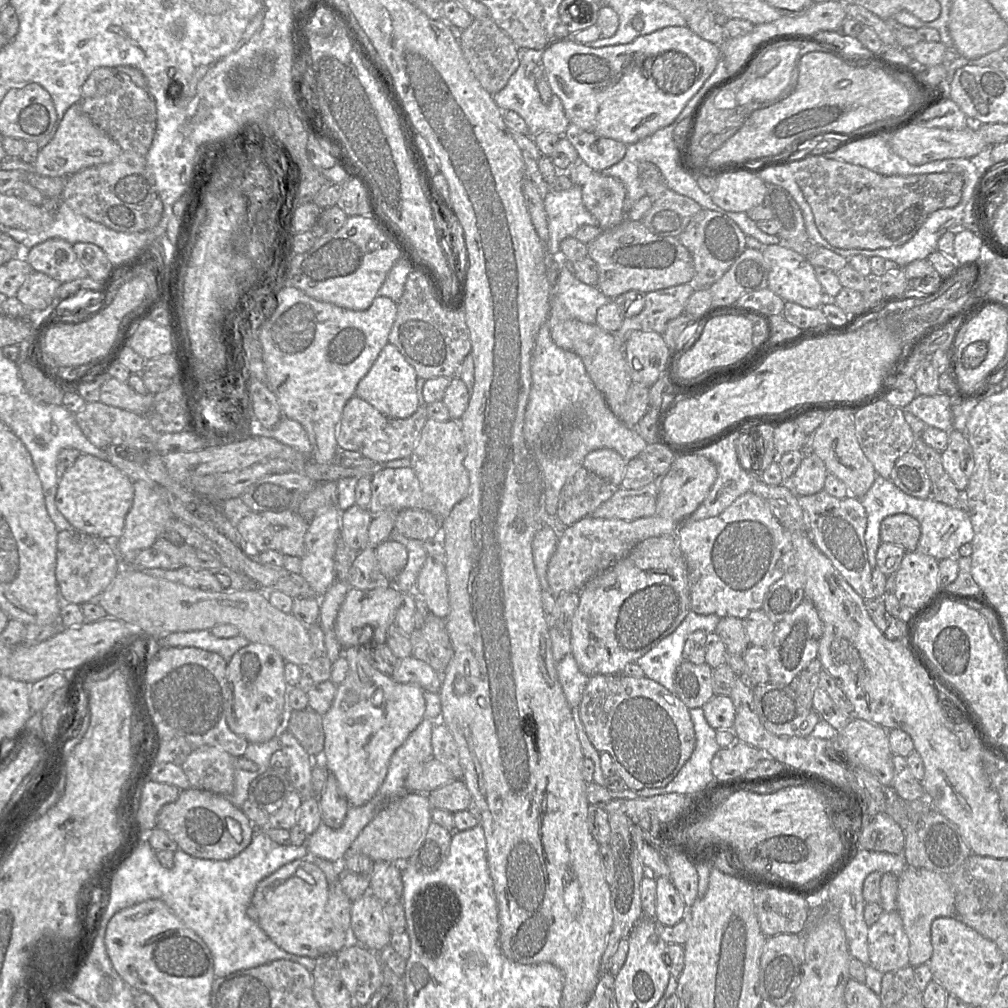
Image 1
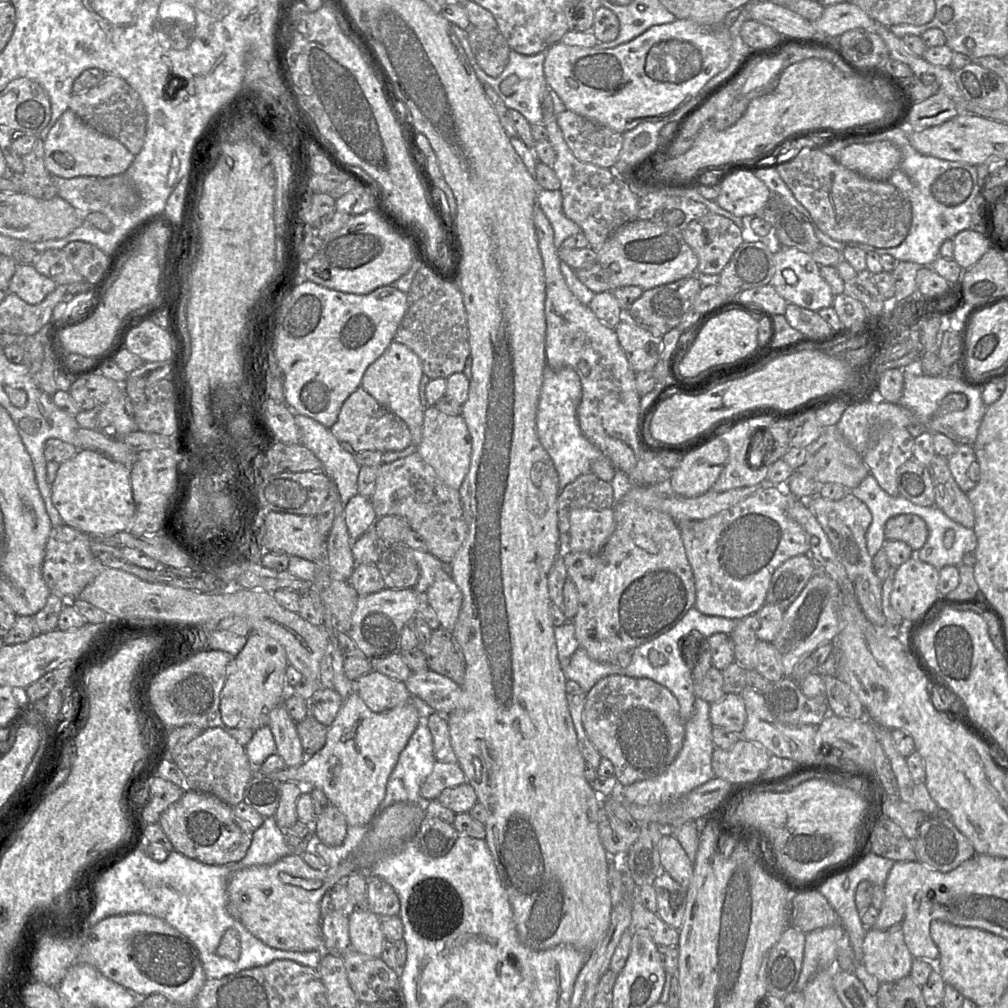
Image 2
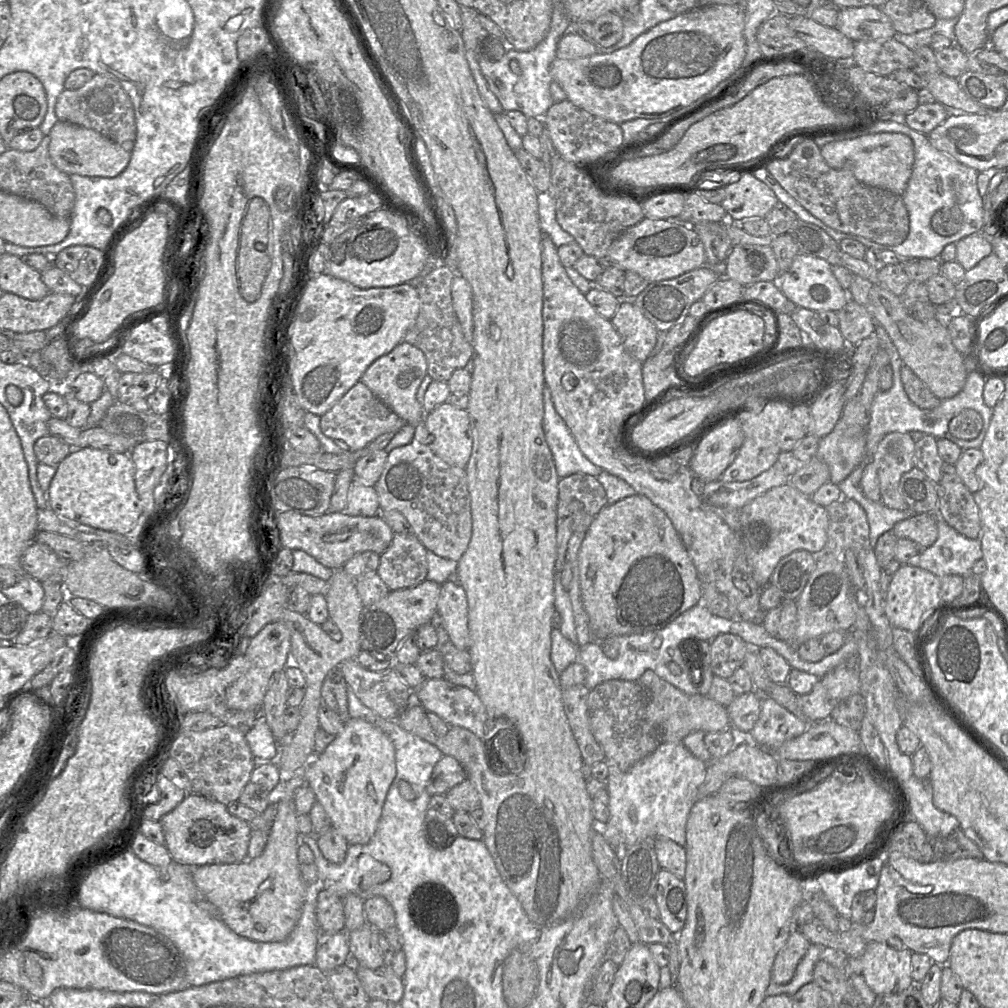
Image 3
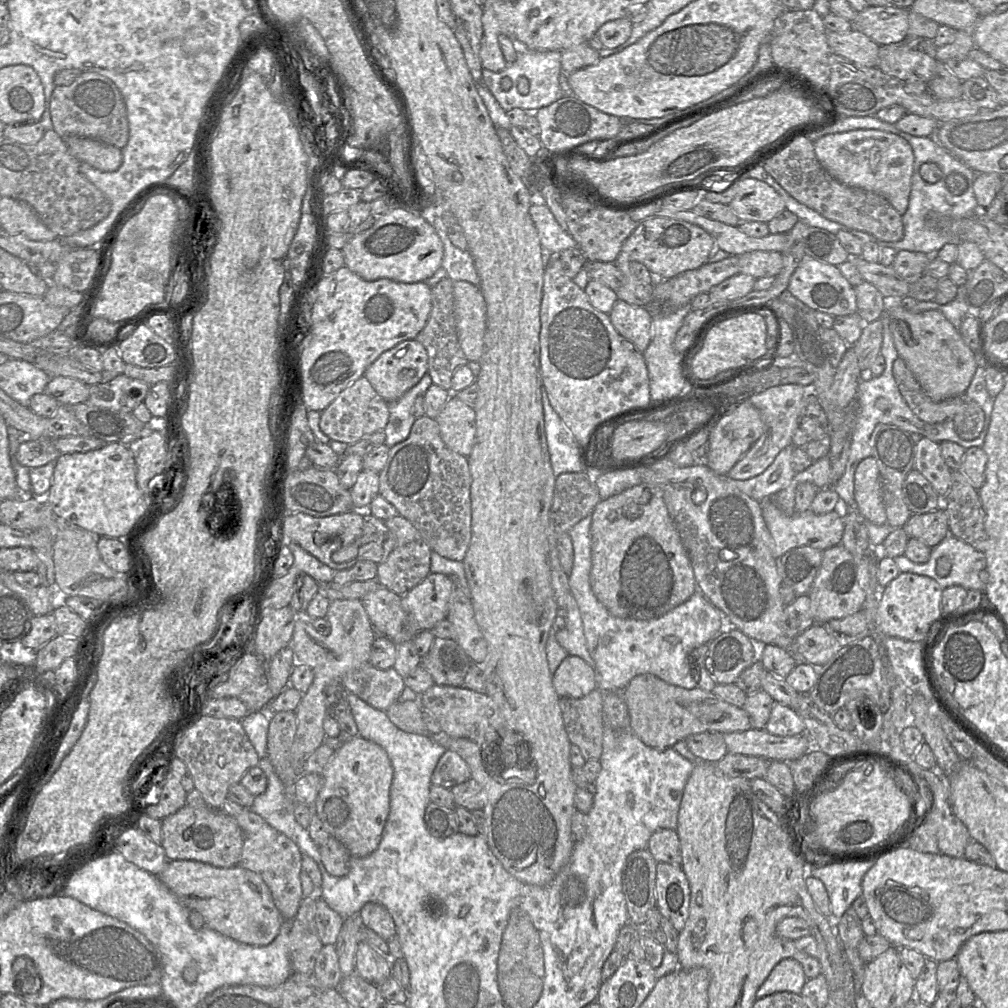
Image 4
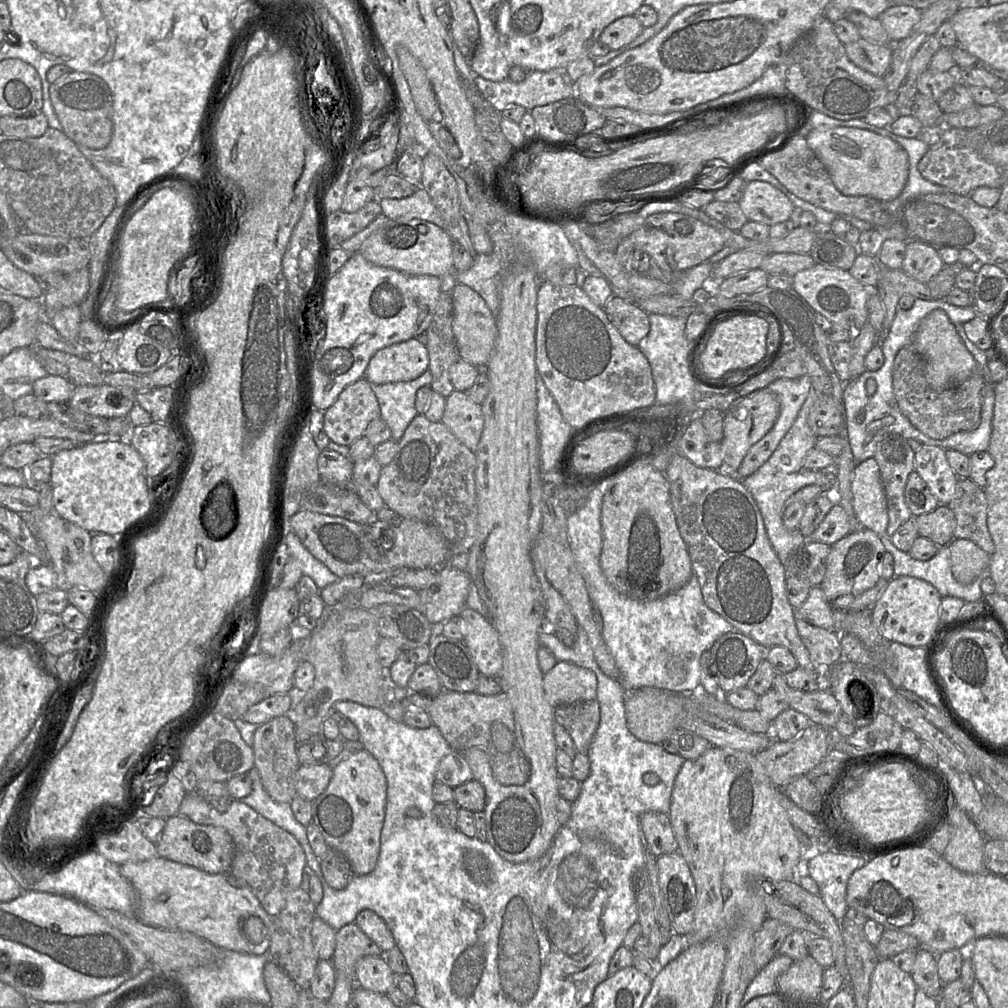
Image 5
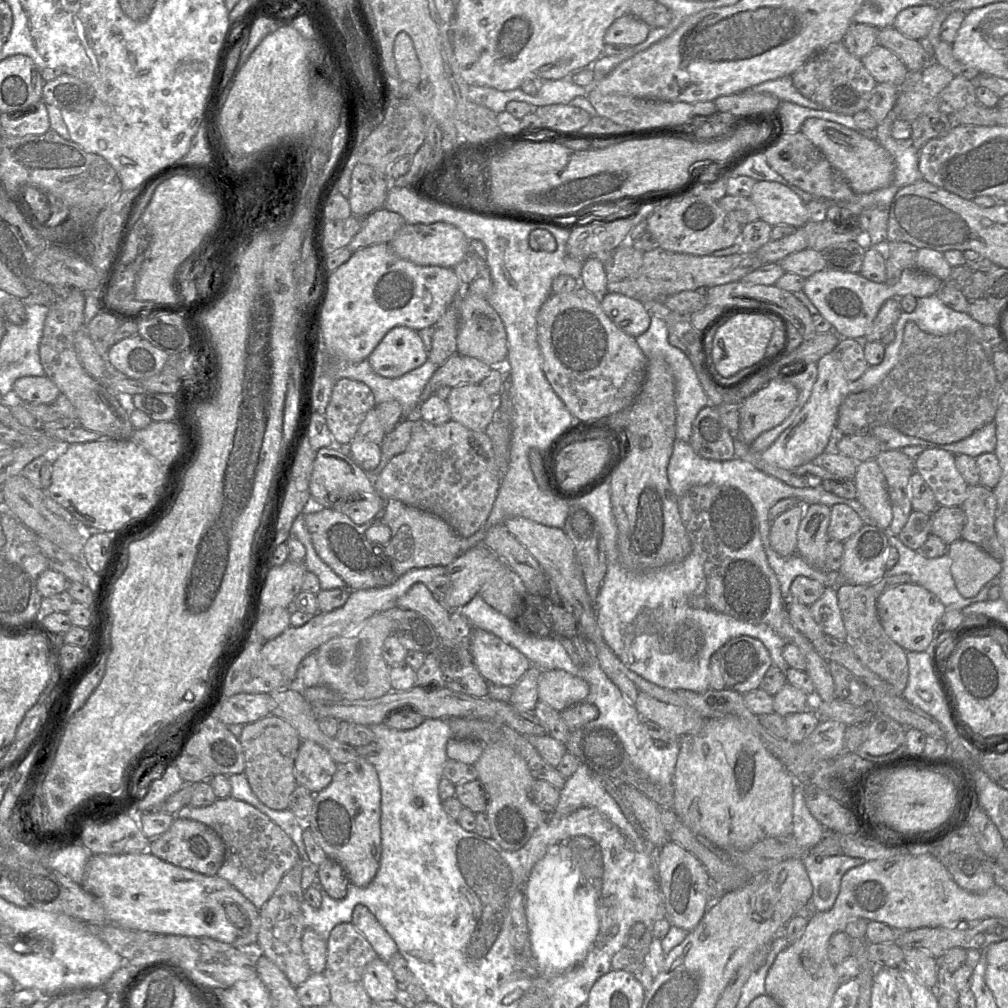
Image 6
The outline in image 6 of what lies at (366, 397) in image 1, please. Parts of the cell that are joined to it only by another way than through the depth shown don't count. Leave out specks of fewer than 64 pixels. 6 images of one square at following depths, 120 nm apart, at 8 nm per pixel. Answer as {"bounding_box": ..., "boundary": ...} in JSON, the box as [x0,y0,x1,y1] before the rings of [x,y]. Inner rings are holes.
{"bounding_box":[367,326,428,378],"boundary":[[[397,326],[386,333],[367,360],[378,375],[398,378],[423,365],[428,352],[418,331]]]}

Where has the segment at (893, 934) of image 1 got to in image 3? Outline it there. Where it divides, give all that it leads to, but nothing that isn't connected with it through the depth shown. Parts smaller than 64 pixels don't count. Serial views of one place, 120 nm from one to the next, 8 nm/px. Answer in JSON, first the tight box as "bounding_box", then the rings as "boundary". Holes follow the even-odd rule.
{"bounding_box":[861,942,914,994],"boundary":[[[869,942],[861,957],[862,975],[876,994],[900,993],[914,984],[908,949],[895,949],[887,943]]]}

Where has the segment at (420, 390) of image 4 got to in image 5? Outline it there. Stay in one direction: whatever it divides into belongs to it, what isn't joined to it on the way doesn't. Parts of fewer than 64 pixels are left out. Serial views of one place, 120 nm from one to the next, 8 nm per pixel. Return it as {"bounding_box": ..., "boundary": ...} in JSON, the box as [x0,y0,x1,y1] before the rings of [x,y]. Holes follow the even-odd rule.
{"bounding_box":[370,369,432,441],"boundary":[[[427,369],[412,381],[370,383],[380,407],[380,417],[389,427],[392,439],[399,441],[403,436],[410,422],[418,414],[415,408],[417,390],[422,386],[430,386],[431,382],[432,375]]]}

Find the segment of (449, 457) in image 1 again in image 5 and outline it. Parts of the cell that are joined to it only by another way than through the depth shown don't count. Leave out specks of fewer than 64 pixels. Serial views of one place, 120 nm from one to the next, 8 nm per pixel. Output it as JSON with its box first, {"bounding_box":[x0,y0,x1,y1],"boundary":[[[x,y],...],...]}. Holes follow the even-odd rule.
{"bounding_box":[441,389,484,452],"boundary":[[[454,389],[446,398],[441,422],[462,444],[475,452],[484,425],[481,404],[470,400],[466,392]]]}

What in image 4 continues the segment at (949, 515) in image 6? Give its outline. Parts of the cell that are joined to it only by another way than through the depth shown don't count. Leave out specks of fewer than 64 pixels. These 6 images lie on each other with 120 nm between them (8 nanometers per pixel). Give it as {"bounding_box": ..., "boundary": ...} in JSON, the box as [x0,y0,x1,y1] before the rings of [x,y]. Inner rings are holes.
{"bounding_box":[902,506,949,548],"boundary":[[[943,506],[924,514],[911,514],[902,527],[910,538],[916,538],[933,548],[949,532],[948,518]]]}

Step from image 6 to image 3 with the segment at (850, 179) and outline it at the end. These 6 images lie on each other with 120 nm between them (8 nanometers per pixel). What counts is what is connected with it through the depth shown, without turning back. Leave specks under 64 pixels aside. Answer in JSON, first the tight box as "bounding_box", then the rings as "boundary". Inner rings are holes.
{"bounding_box":[821,133,914,195],"boundary":[[[875,133],[825,144],[821,155],[833,169],[848,170],[863,184],[901,195],[905,191],[914,166],[914,145],[901,133]]]}

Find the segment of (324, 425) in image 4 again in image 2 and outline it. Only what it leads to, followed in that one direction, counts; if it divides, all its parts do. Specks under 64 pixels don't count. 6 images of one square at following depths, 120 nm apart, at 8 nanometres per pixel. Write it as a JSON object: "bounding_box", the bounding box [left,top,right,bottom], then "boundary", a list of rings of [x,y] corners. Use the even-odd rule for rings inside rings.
{"bounding_box":[330,386,412,453],"boundary":[[[361,386],[344,401],[337,421],[330,428],[330,431],[339,442],[348,442],[355,453],[366,450],[382,453],[400,451],[412,443],[411,433],[406,423],[380,405]]]}

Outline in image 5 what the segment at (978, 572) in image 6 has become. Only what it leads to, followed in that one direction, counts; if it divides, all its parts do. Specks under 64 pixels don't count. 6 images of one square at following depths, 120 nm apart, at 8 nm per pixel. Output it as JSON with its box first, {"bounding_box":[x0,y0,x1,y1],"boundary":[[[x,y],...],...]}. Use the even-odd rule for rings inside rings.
{"bounding_box":[948,538,991,585],"boundary":[[[955,538],[949,542],[948,548],[952,575],[959,584],[970,585],[984,570],[989,569],[991,556],[972,541]]]}

